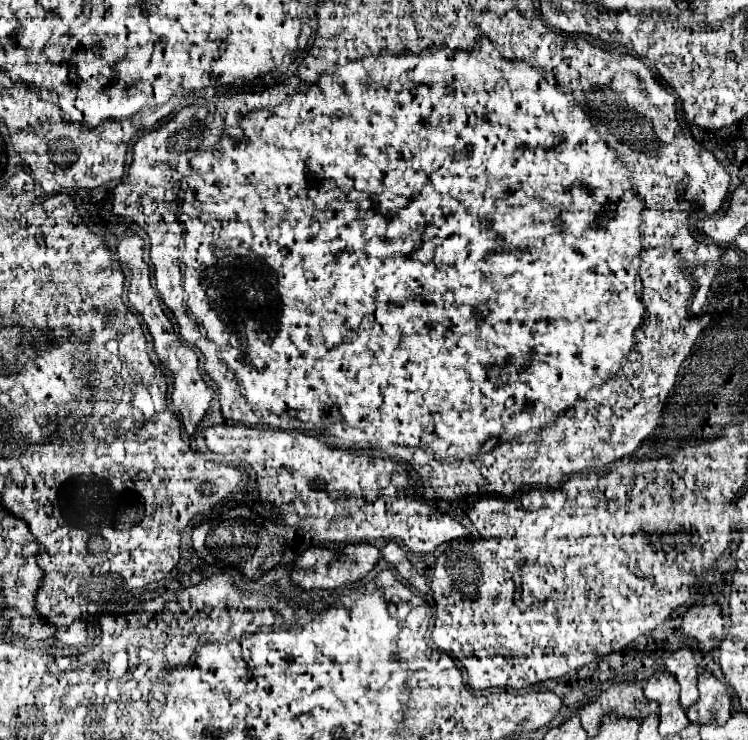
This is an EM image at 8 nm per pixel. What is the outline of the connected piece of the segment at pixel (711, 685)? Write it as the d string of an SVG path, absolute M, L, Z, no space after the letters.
M702 672L698 676L700 698L686 710L690 722L694 724L724 724L730 718L732 702L726 684L722 684L712 672Z

